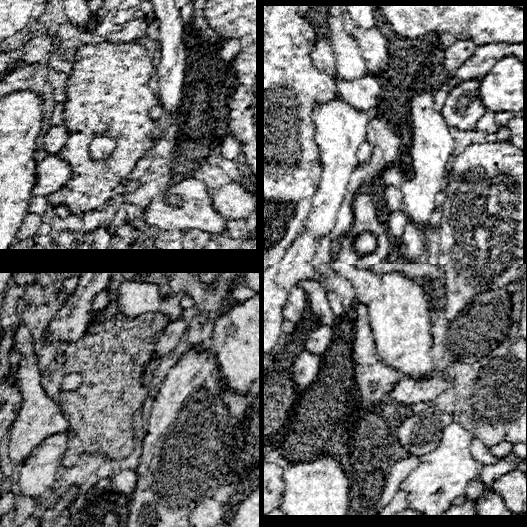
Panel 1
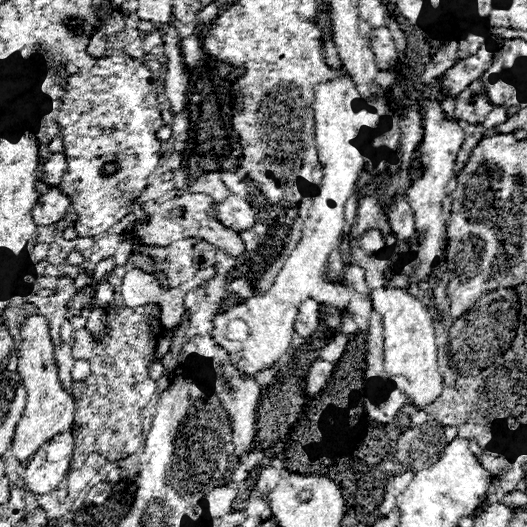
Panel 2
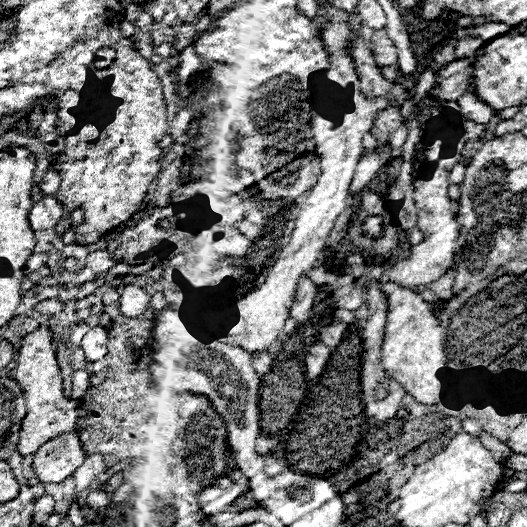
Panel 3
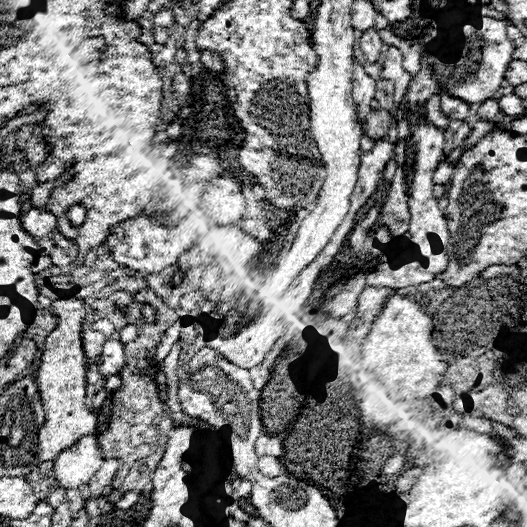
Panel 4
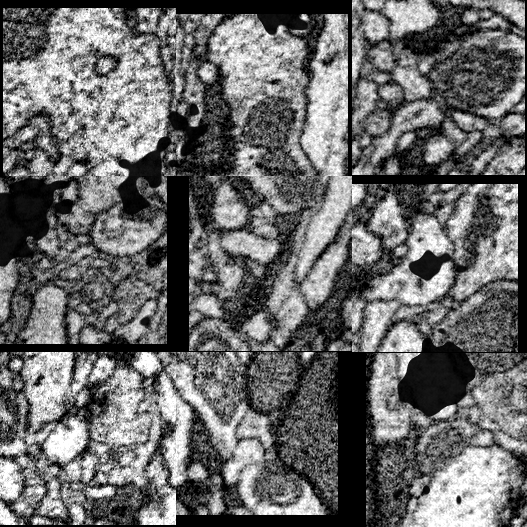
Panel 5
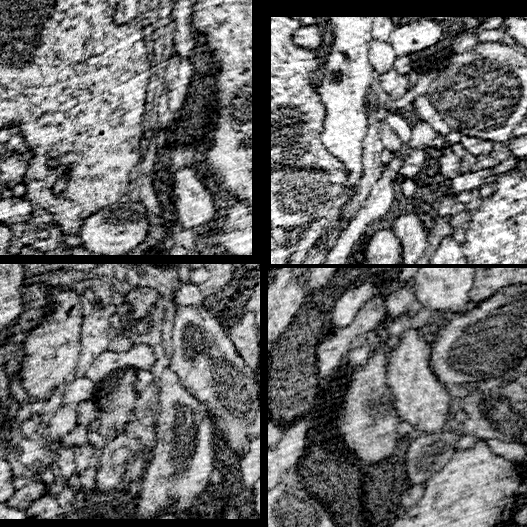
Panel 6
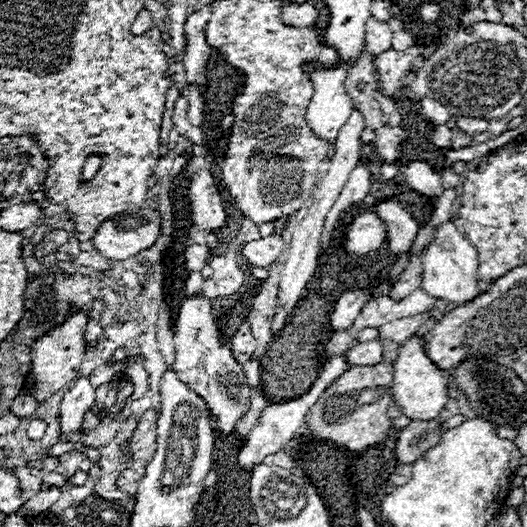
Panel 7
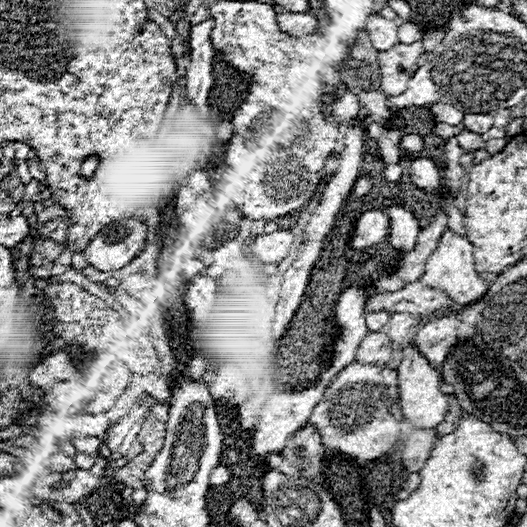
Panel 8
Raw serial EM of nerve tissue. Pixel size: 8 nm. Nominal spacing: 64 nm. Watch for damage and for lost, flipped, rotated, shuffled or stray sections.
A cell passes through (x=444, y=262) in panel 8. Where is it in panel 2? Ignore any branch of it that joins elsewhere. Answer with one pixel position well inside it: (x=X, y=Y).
(x=441, y=142)

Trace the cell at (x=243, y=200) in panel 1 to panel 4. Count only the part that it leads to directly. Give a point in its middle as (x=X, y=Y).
(x=225, y=201)

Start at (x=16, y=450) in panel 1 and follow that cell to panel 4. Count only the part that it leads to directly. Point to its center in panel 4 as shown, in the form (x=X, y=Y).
(x=62, y=375)

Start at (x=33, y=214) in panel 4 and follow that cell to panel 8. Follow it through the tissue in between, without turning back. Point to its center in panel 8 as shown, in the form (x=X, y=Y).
(x=9, y=232)

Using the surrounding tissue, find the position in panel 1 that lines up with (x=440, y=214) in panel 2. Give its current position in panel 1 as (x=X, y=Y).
(x=433, y=220)

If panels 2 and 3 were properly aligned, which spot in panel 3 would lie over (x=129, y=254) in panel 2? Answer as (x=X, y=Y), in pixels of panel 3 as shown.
(x=125, y=265)

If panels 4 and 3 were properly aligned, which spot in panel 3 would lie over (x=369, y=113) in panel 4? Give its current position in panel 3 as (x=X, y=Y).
(x=375, y=110)

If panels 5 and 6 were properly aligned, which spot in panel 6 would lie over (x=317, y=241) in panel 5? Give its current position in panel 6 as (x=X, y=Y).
(x=320, y=249)

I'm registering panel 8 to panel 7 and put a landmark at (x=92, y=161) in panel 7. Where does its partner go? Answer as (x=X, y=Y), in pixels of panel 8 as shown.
(x=89, y=166)

